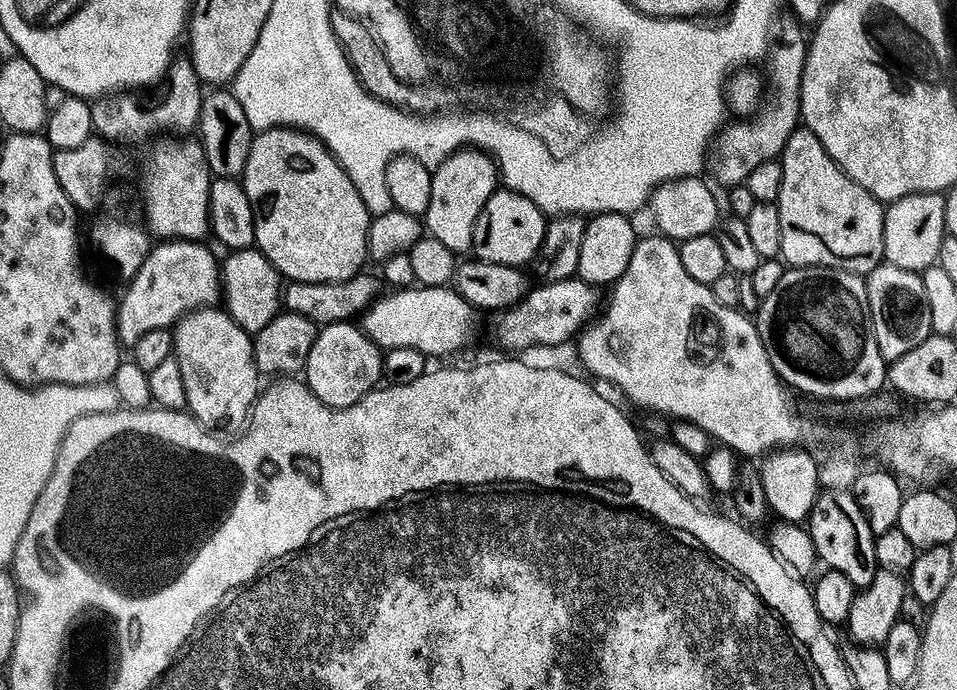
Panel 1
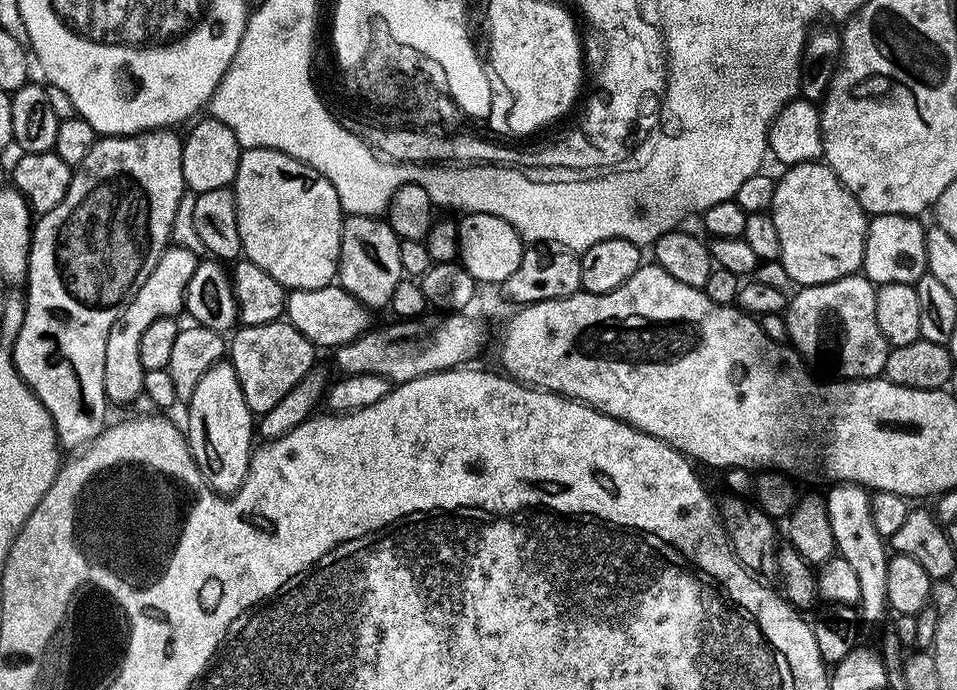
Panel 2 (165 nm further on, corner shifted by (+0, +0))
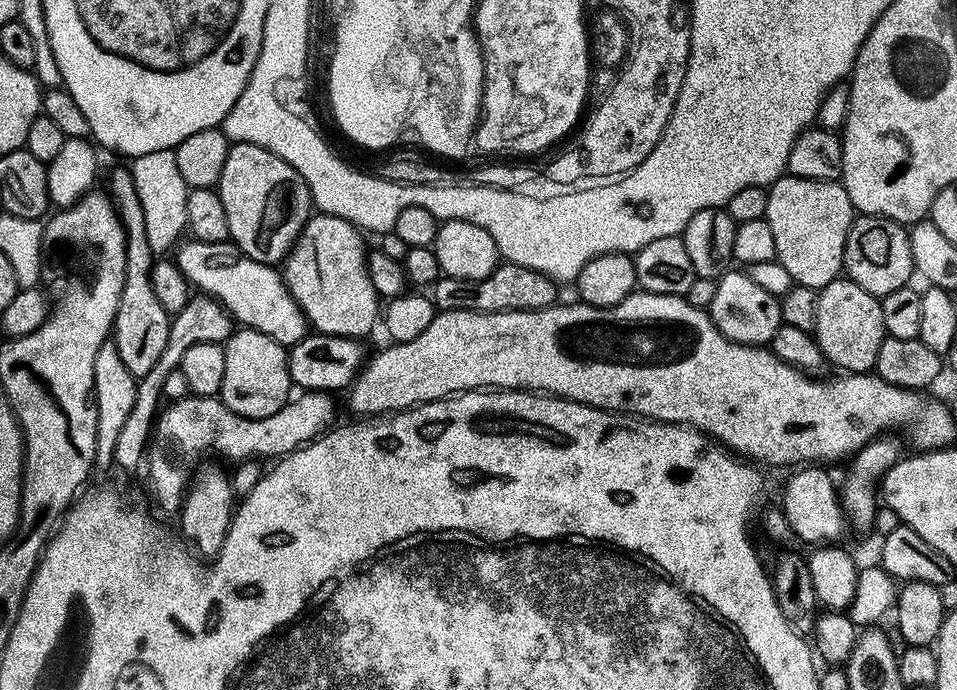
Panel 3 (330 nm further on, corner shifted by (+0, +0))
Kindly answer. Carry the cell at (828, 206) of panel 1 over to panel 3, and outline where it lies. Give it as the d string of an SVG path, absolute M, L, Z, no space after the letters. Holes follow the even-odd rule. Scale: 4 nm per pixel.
M785 174L768 188L766 219L774 230L776 259L786 266L796 284L819 290L841 275L846 238L854 219L843 183Z

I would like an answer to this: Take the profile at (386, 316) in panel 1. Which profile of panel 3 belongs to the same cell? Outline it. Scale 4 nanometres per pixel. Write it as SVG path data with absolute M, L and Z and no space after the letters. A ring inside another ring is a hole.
M190 238L177 247L174 262L189 285L219 300L237 323L269 334L280 345L291 348L310 330L299 300L289 291L277 267L238 253L239 248L230 240L222 243L204 243Z

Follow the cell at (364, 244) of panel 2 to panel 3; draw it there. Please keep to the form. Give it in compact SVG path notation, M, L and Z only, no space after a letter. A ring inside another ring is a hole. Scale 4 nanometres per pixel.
M313 215L282 264L285 284L304 310L309 325L326 336L364 335L378 324L382 298L368 273L369 249L364 248L365 233L355 224L337 216Z

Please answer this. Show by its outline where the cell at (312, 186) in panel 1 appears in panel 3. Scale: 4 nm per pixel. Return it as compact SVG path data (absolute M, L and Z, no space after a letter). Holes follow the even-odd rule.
M257 144L229 147L218 191L226 209L231 242L243 255L260 263L276 266L287 260L296 247L297 238L314 215L312 195L302 174L278 158L278 154Z

